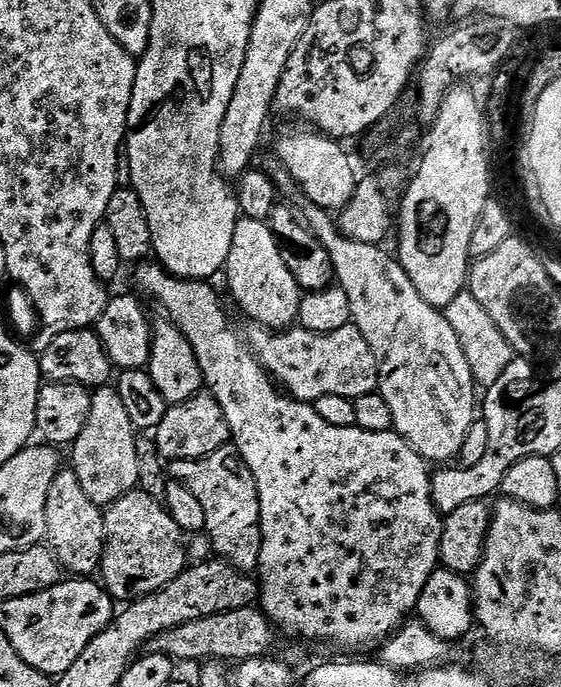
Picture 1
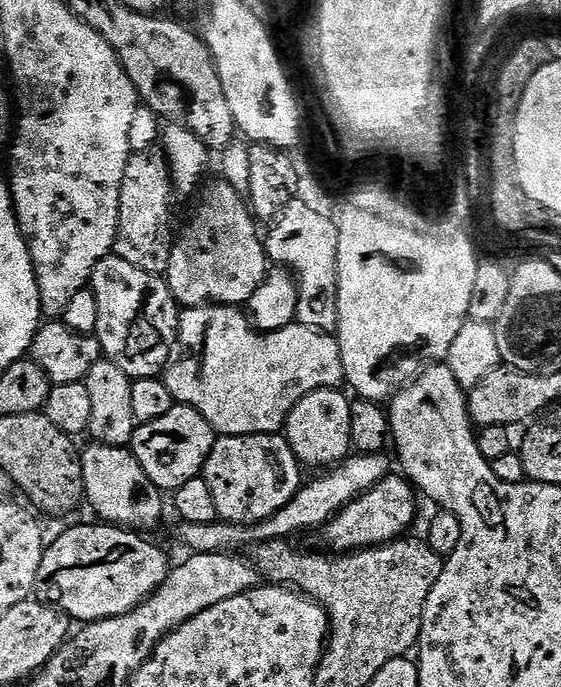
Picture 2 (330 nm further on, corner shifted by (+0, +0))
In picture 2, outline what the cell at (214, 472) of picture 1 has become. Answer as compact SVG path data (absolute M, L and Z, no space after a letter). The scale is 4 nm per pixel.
M283 434L267 436L220 436L204 463L203 478L214 497L216 515L225 524L257 524L282 510L302 487L302 465Z

